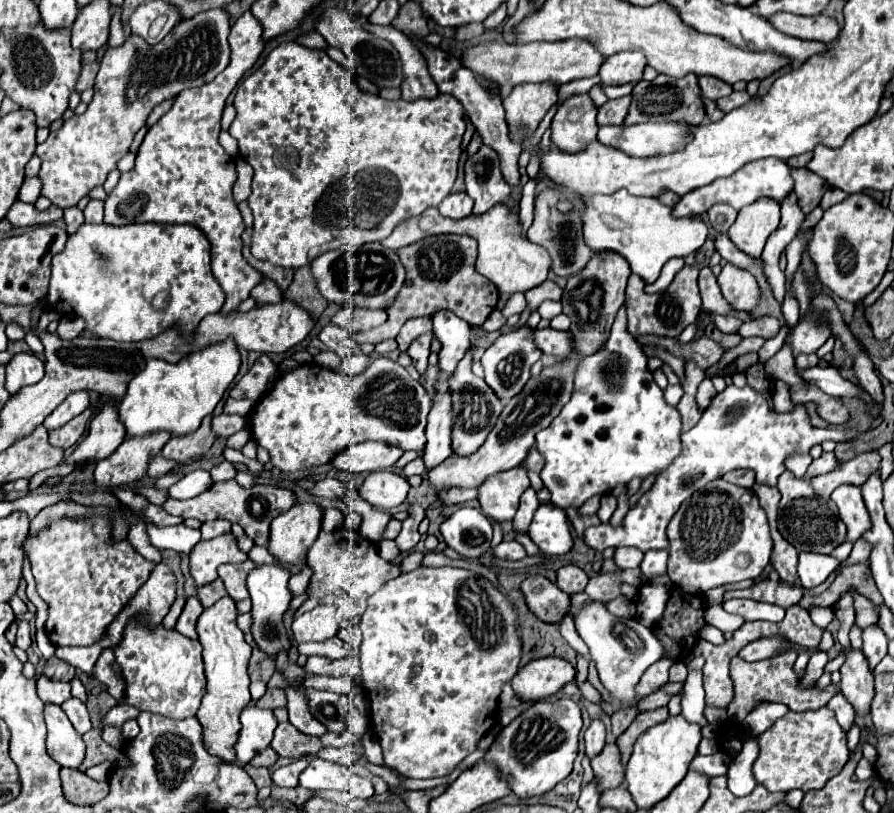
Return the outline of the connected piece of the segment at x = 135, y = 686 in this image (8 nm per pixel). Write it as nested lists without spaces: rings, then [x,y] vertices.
[[[130,621],[122,643],[114,647],[114,655],[126,681],[126,705],[160,713],[170,719],[188,719],[196,715],[206,693],[200,641],[192,641],[178,631],[168,631],[162,625],[158,629],[148,629],[136,621]]]

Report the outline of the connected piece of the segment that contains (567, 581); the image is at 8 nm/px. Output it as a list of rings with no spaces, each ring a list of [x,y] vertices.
[[[564,565],[558,569],[556,575],[558,575],[558,581],[556,581],[558,589],[562,589],[568,595],[584,591],[584,587],[588,583],[588,575],[576,565]]]

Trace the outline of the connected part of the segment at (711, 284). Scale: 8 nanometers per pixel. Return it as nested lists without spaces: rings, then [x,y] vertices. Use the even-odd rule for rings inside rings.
[[[710,267],[708,269],[700,269],[700,277],[698,277],[698,287],[700,287],[700,297],[702,297],[702,307],[710,313],[720,313],[720,315],[736,315],[742,321],[750,321],[748,313],[740,313],[730,309],[730,305],[724,301],[718,285],[716,285],[716,277],[712,275]]]

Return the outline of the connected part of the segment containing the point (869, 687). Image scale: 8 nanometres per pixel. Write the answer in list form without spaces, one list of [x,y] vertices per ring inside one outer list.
[[[850,651],[846,663],[840,669],[842,673],[842,693],[848,703],[854,707],[856,717],[870,713],[870,703],[874,697],[874,677],[868,669],[868,661],[864,659],[862,651]]]

